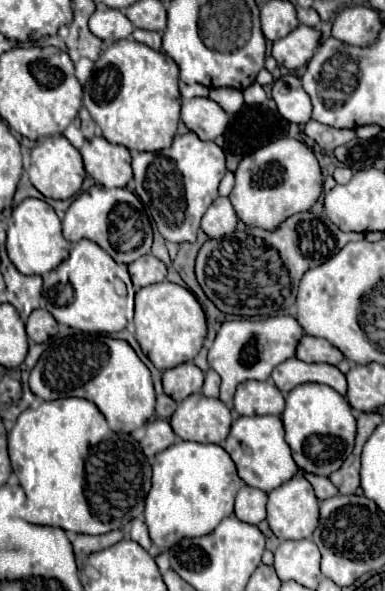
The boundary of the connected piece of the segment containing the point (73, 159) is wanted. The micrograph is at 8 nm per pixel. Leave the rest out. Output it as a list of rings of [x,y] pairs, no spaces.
[[[59,134],[59,136],[49,136],[37,142],[37,146],[31,150],[31,160],[29,160],[29,170],[27,176],[31,184],[45,196],[45,198],[55,198],[55,200],[65,200],[71,198],[79,192],[83,180],[85,180],[85,168],[83,160],[77,148],[71,146],[71,142]]]

